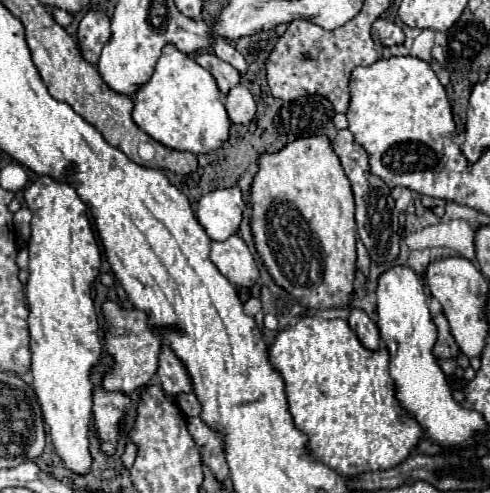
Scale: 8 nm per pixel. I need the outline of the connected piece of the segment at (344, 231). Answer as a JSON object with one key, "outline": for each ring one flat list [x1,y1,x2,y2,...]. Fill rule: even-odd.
{"outline":[[326,135,298,137,276,153,262,153,258,157,258,173,252,181,250,201,250,229,254,245,272,279,308,309,322,311,348,305,352,299,352,285,356,275,354,197,350,181,332,149,330,139]]}

